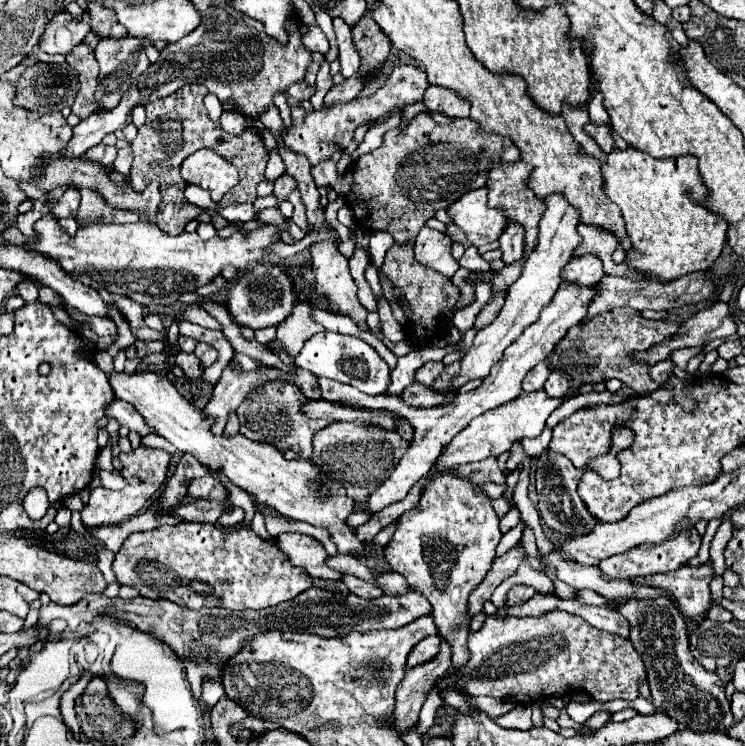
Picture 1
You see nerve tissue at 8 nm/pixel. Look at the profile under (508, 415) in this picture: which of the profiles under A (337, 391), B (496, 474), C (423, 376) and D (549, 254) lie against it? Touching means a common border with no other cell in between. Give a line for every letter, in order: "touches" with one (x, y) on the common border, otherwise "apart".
A: touches (470, 422)
B: touches (487, 457)
C: apart
D: apart

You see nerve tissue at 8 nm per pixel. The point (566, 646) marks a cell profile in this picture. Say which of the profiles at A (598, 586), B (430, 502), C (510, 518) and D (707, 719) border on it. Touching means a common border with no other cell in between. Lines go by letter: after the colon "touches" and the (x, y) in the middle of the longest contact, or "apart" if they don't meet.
A: apart
B: touches (467, 653)
C: apart
D: touches (638, 655)

